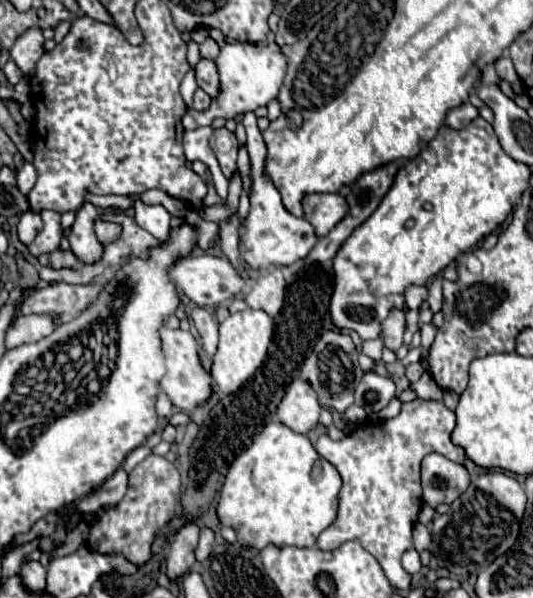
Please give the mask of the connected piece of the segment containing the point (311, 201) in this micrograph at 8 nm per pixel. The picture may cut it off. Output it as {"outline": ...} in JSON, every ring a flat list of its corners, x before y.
{"outline":[[313,193,303,199,305,219,313,225,317,237,325,237,347,213,347,203,335,193]]}

